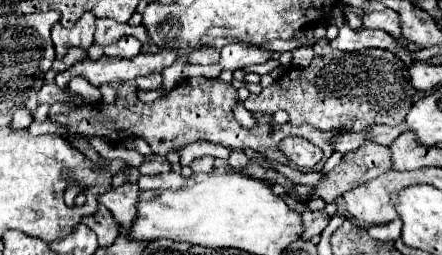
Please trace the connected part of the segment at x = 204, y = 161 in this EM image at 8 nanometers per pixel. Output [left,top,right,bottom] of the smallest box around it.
[190,156,214,174]

